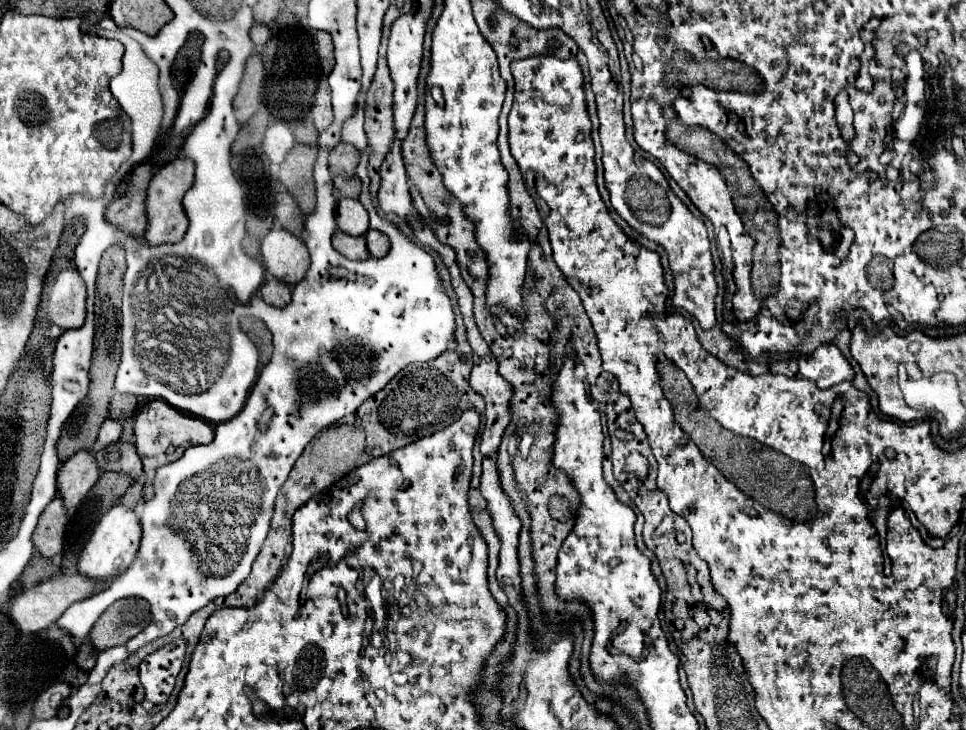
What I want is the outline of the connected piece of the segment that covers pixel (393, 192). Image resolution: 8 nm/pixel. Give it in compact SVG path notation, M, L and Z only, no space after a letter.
M399 138L389 150L389 156L385 156L385 164L381 164L381 188L377 192L377 200L383 212L393 212L401 218L405 218L407 212L415 210L407 188L407 174L399 148Z

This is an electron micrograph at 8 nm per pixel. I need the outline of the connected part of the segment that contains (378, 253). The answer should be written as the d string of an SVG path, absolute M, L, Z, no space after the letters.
M369 230L365 234L365 240L367 240L367 250L373 258L383 258L389 252L389 238L379 230Z

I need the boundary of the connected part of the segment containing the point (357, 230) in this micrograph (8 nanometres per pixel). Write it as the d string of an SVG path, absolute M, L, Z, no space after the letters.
M345 198L337 202L335 220L337 220L337 228L351 236L363 236L369 230L367 210L361 206L359 200L353 198Z

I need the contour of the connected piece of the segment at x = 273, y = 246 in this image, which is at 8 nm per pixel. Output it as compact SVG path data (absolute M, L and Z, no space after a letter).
M273 228L261 242L261 256L265 270L285 284L303 280L309 268L309 252L303 240L295 238L283 228Z

